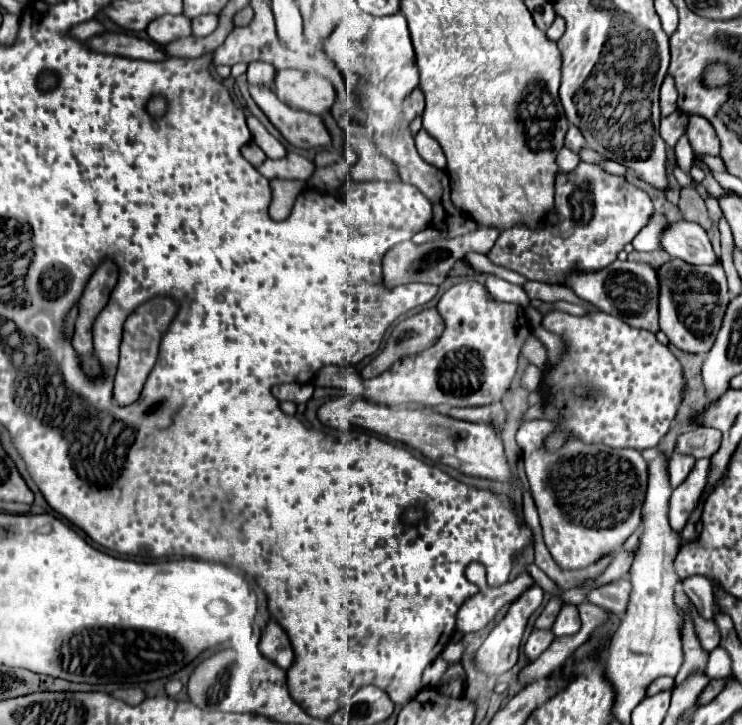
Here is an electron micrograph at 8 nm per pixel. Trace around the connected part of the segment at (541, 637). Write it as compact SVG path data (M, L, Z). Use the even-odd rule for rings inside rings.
M533 632L527 640L527 646L525 646L525 656L527 660L535 660L549 644L553 642L553 634L551 632Z

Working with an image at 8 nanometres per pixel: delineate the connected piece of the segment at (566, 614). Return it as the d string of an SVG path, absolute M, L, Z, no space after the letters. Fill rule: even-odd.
M563 606L551 632L555 634L555 638L559 636L571 636L571 634L577 634L581 630L581 620L579 620L579 614L577 614L577 606Z

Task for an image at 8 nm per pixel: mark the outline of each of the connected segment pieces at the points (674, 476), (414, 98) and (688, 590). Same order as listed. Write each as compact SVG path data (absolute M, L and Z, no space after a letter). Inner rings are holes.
M677 452L671 454L671 462L669 462L669 480L673 484L673 488L677 488L693 470L695 460L693 456L681 456Z
M415 88L415 90L403 100L403 114L405 114L405 120L411 122L415 116L423 114L423 108L425 108L423 92L421 92L419 88Z
M689 576L681 582L685 594L689 596L689 600L695 604L697 608L697 614L705 620L711 620L713 618L713 606L715 606L715 600L713 600L713 592L711 592L711 582L707 576Z

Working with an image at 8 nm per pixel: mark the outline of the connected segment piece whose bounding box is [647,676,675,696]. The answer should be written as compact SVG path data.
M665 676L665 678L657 678L657 680L649 686L647 696L655 696L655 694L659 694L659 692L663 692L663 690L673 688L673 686L675 686L675 680L673 680L673 678L669 678L669 676Z

